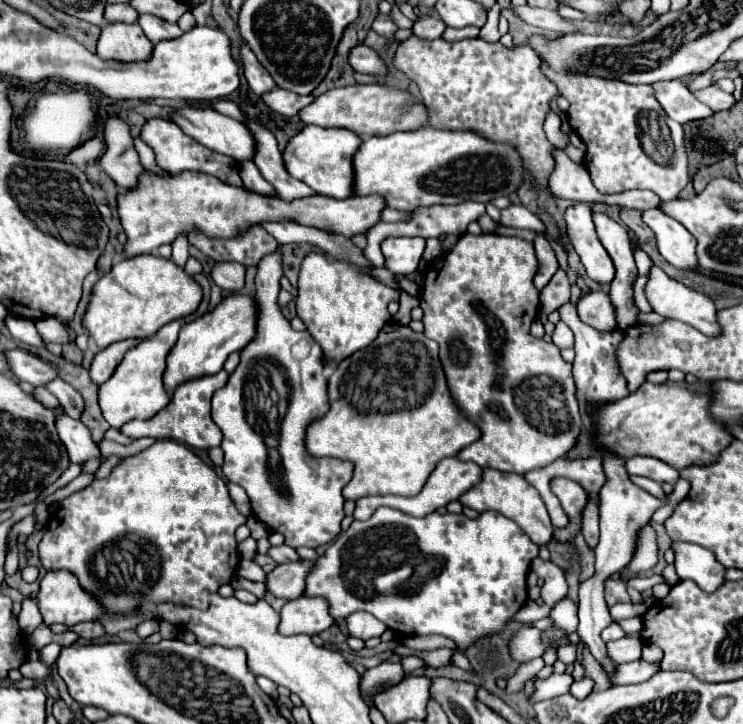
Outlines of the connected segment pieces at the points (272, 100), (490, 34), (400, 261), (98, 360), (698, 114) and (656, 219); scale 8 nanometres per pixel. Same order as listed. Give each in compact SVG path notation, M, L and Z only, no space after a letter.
M276 88L268 94L262 96L262 100L266 102L266 106L270 110L274 110L276 114L282 114L282 116L298 116L298 112L312 104L314 102L314 96L300 96L296 92L290 92L290 90L282 90L282 88Z
M499 4L495 5L487 13L486 24L481 28L479 37L487 42L497 42L501 38L501 34L498 30L499 17L501 8Z
M386 238L382 242L382 254L386 260L384 268L392 270L394 276L408 276L408 274L416 272L422 252L424 252L424 238Z
M122 340L122 342L114 342L110 344L108 348L100 350L96 356L94 356L94 362L90 366L90 378L96 386L104 384L104 380L108 380L116 366L120 364L120 360L124 358L124 354L136 344L136 340Z
M668 80L668 82L654 82L654 96L664 108L664 112L680 122L692 122L692 120L702 120L714 114L714 110L706 104L702 104L680 80Z
M652 208L644 212L644 222L654 230L660 254L676 268L686 270L688 262L696 264L696 238L673 218L660 210Z

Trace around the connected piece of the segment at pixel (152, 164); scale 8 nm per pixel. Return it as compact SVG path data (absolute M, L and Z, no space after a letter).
M140 136L134 138L133 142L140 161L146 169L159 175L168 174L156 164L153 150L140 138Z

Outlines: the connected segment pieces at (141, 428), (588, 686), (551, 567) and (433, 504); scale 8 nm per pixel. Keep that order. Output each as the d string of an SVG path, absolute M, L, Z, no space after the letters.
M220 370L218 374L200 376L196 380L188 380L174 390L170 404L166 408L162 408L156 416L152 416L148 420L132 420L132 422L124 424L120 430L122 430L122 434L126 434L130 438L142 438L142 436L170 438L170 440L178 440L178 442L184 442L192 448L200 448L200 450L220 446L222 432L210 416L210 400L214 396L214 392L226 384L226 380L228 380L226 370Z
M582 678L580 682L574 682L570 686L570 694L578 700L584 700L592 692L592 688L594 688L594 680L592 678Z
M539 557L532 561L531 570L544 579L542 598L546 602L546 608L550 610L558 600L562 600L568 594L568 582L564 570L551 560L543 561Z
M444 458L436 470L430 474L428 482L424 484L424 490L412 498L404 498L404 496L364 496L356 502L356 510L354 510L354 518L356 520L368 520L376 508L380 506L390 506L390 508L396 508L396 510L402 510L402 512L408 512L412 516L424 516L432 510L437 510L440 514L447 512L446 507L440 508L440 506L446 506L448 502L452 500L458 500L460 494L464 494L470 486L474 486L478 480L480 480L480 472L482 468L476 466L474 462L462 462L458 458Z

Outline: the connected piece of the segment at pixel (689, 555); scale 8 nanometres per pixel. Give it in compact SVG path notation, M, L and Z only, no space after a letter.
M672 542L670 548L674 550L674 556L676 556L676 574L684 580L684 578L690 578L694 580L702 590L706 592L714 592L722 582L724 582L724 566L716 562L714 554L702 546L696 546L696 544L686 544L686 542Z

